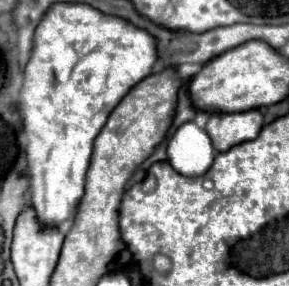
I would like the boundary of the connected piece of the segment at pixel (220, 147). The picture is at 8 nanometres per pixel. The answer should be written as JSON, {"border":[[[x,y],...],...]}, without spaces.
{"border":[[[261,111],[243,113],[211,113],[205,131],[209,133],[217,151],[229,151],[231,147],[253,141],[263,127]]]}

